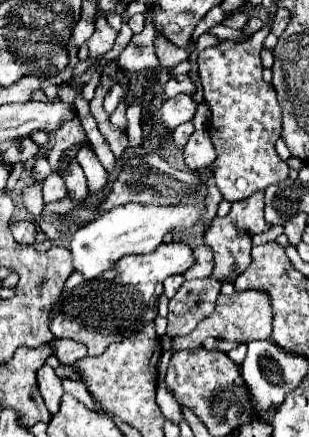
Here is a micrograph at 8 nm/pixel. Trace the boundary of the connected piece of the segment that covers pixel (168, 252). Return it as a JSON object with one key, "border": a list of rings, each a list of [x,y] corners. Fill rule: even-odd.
{"border":[[[183,241],[161,243],[149,255],[123,257],[101,277],[85,279],[73,273],[63,287],[57,311],[51,313],[51,333],[55,339],[73,339],[83,343],[89,355],[101,355],[111,343],[139,333],[157,317],[157,299],[163,293],[163,281],[169,275],[181,275],[195,265],[193,249]]]}

